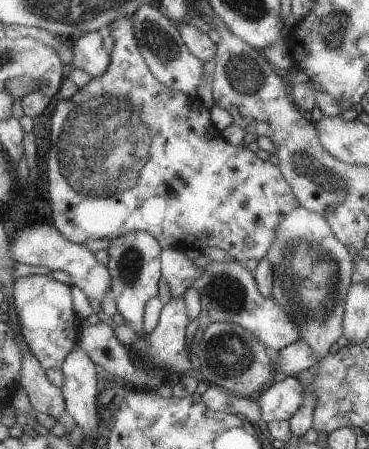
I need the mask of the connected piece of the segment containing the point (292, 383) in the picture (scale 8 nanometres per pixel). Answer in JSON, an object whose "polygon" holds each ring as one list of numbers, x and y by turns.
{"polygon":[[294,376,266,385,256,399,261,414,260,424,264,426,274,420,288,421,302,405,303,393,304,387]]}

